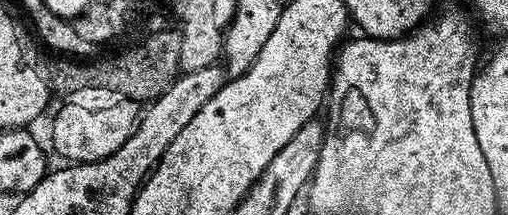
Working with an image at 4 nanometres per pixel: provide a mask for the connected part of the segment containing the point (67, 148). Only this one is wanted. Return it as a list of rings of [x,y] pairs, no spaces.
[[[90,88],[80,98],[69,98],[51,124],[51,144],[70,163],[99,161],[109,157],[127,140],[140,119],[141,106],[114,88]]]

